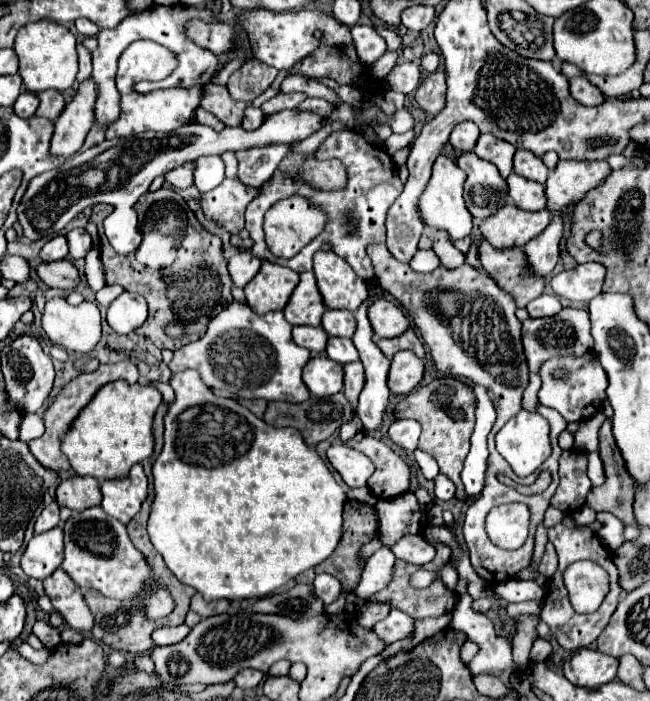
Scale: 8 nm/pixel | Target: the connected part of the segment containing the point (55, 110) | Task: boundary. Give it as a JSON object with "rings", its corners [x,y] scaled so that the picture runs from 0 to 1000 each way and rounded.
{"rings":[[[83,128],[62,131],[62,151],[55,157],[55,165],[86,171],[92,165],[95,154],[98,154],[98,140],[95,140],[92,131],[83,131]]]}

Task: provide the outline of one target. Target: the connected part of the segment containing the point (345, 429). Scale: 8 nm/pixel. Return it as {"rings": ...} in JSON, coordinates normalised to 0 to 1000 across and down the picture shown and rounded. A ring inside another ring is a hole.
{"rings":[[[548,593],[538,605],[529,605],[529,608],[523,611],[523,628],[526,628],[526,631],[535,631],[538,622],[545,622],[551,613],[557,613],[557,602],[554,602],[554,596]]]}

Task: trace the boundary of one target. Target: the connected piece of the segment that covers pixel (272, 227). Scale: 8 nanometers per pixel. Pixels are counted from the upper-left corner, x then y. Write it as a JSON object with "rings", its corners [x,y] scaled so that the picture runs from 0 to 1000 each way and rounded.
{"rings":[[[449,280],[449,282],[431,285],[431,288],[425,288],[425,291],[409,302],[409,311],[406,311],[409,348],[412,348],[412,354],[415,354],[415,359],[418,359],[422,365],[449,368],[449,365],[455,365],[477,342],[483,342],[483,340],[495,331],[498,317],[502,317],[498,302],[492,302],[489,297],[483,297],[474,285],[468,285],[468,282],[462,282],[462,280]]]}

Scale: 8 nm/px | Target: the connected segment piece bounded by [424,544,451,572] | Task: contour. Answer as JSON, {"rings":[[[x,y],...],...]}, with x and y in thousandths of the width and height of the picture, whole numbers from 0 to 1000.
{"rings":[[[671,776],[669,783],[669,796],[658,806],[652,807],[652,810],[674,816],[691,800],[694,785],[682,776]]]}

